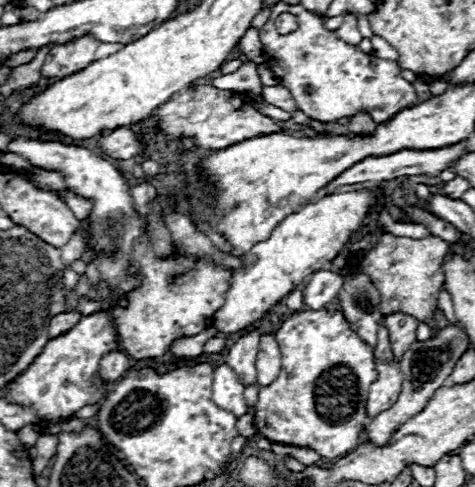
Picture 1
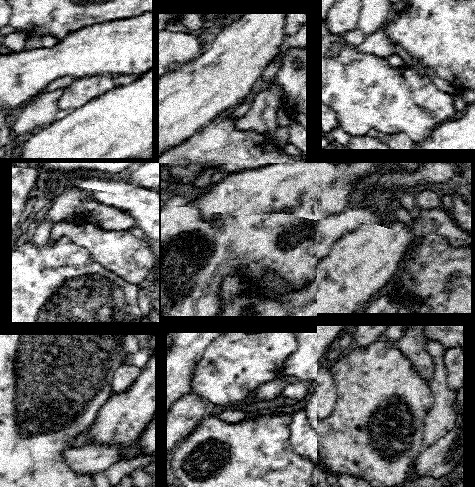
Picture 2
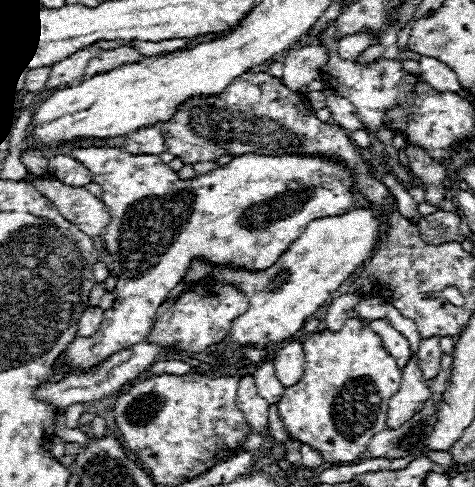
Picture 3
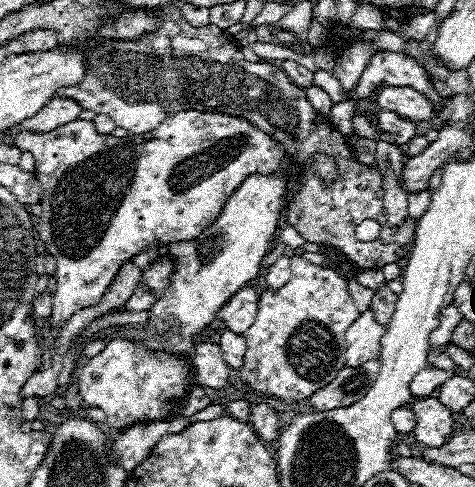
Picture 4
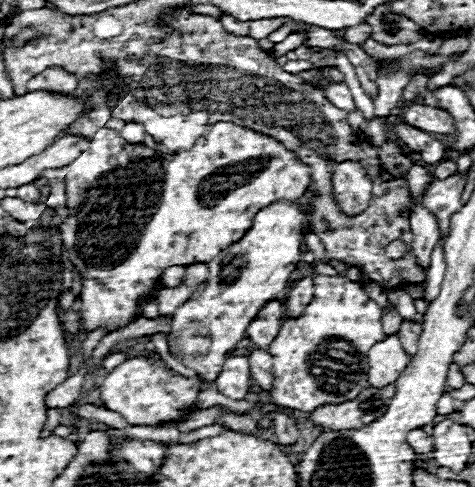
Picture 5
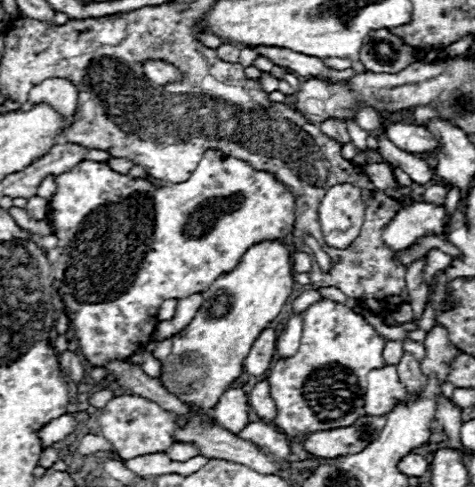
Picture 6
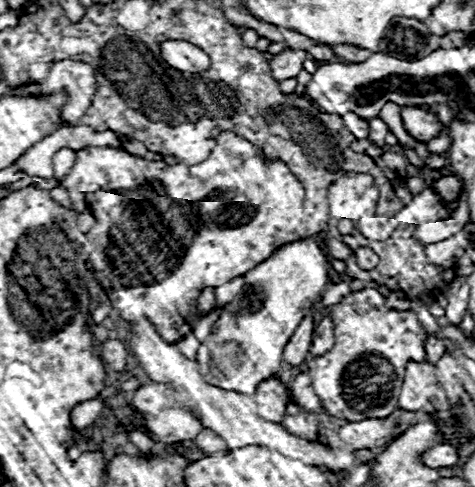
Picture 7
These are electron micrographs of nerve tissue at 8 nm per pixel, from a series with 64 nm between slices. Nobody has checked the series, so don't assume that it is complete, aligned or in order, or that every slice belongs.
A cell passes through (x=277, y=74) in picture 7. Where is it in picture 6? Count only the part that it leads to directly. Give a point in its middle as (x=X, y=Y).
(x=269, y=83)

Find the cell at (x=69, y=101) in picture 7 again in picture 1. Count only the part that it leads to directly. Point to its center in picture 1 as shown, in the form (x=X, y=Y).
(x=63, y=59)

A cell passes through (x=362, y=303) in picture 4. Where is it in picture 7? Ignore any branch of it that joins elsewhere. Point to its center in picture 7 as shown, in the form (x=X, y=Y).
(x=436, y=347)

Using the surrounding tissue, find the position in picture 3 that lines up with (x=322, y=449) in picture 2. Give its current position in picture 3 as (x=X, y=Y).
(x=286, y=421)

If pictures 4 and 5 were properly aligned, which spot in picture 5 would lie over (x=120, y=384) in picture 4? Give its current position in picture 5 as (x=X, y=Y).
(x=142, y=393)

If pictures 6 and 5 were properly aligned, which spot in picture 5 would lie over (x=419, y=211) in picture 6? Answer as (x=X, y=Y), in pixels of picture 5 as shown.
(x=426, y=185)

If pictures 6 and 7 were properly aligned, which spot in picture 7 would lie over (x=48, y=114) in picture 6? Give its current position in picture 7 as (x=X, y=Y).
(x=66, y=94)

